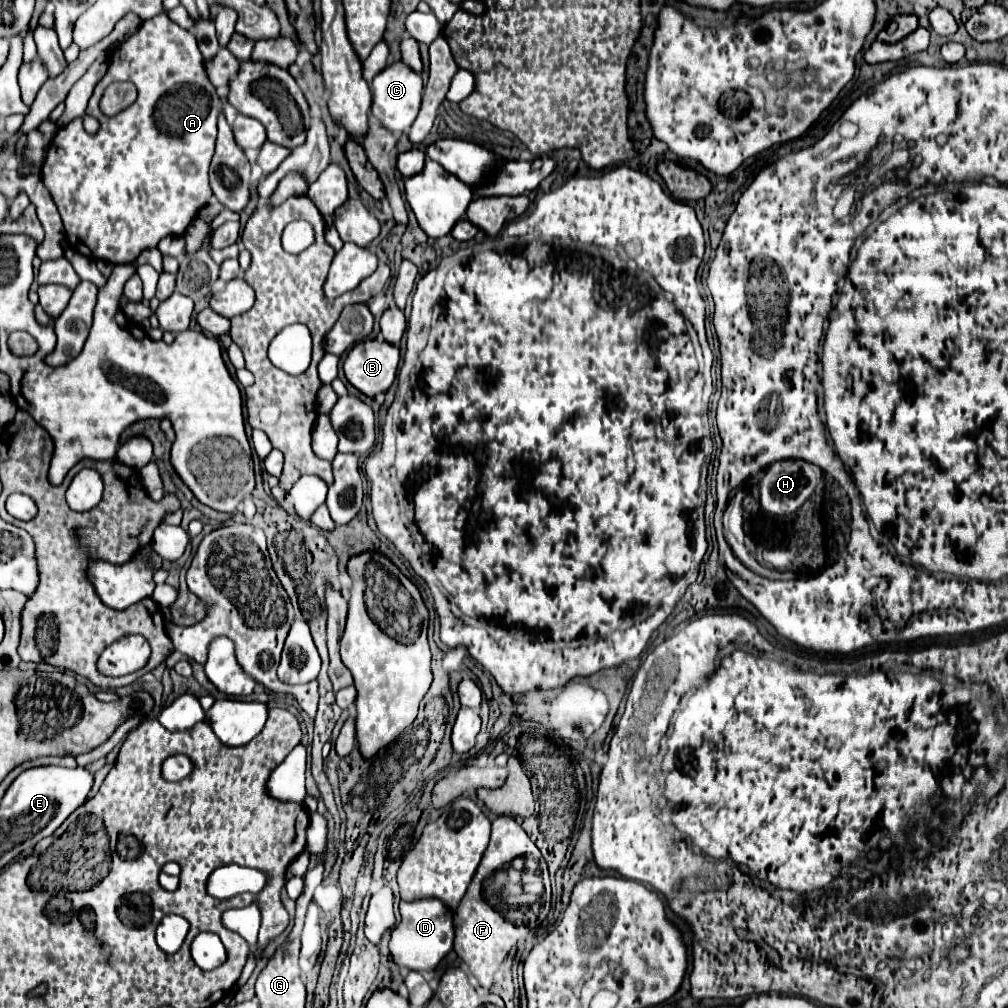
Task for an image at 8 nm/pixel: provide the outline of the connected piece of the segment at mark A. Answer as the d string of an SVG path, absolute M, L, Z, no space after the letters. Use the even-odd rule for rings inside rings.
M166 14L144 20L140 32L130 36L112 52L108 72L96 84L88 102L86 114L100 122L98 132L88 134L82 118L74 118L70 124L58 128L48 146L40 176L58 206L68 244L82 256L112 264L130 264L140 256L140 252L156 248L164 236L182 236L196 212L210 202L212 190L208 184L208 166L216 144L220 98L212 84L208 84L208 76L204 76L204 68L200 68L200 60L202 54L192 32L180 28ZM118 80L132 82L138 88L138 100L116 116L104 116L98 102L104 88ZM178 88L180 98L164 98Z

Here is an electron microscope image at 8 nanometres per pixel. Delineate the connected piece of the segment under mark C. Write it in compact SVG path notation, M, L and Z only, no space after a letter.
M396 62L388 68L384 68L372 82L372 94L374 94L374 104L372 104L372 116L390 132L402 134L408 132L410 124L416 120L418 110L420 110L420 100L422 100L422 78L416 74L412 68L408 68L402 62Z

